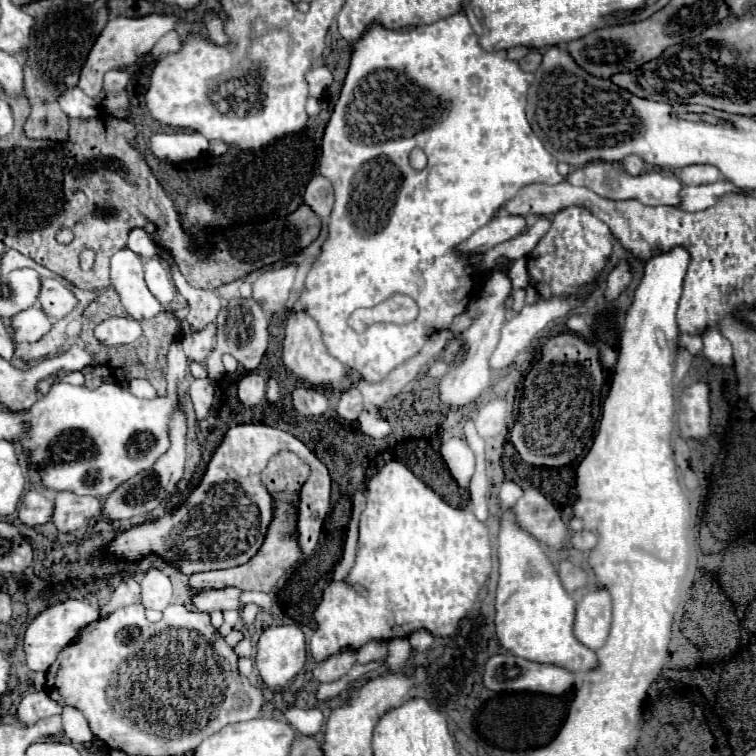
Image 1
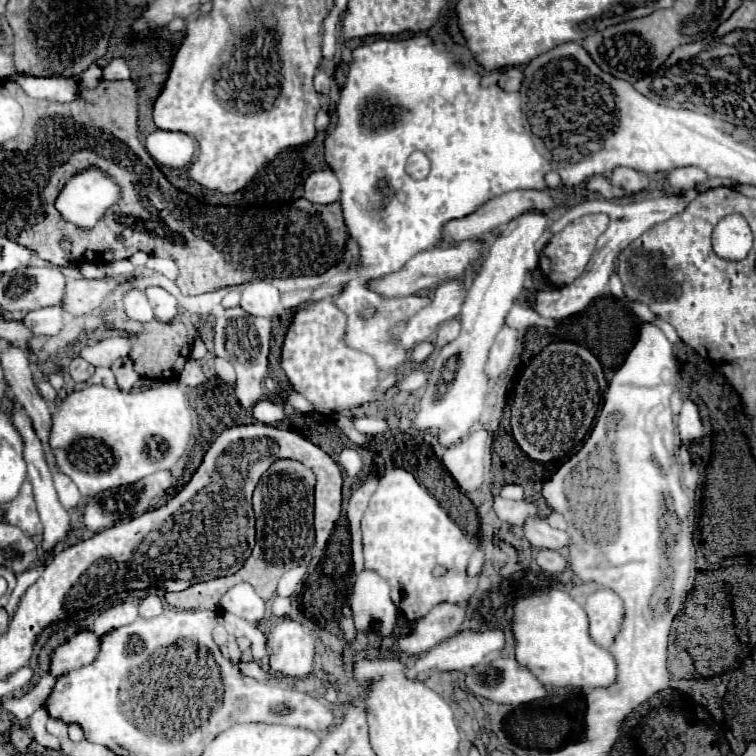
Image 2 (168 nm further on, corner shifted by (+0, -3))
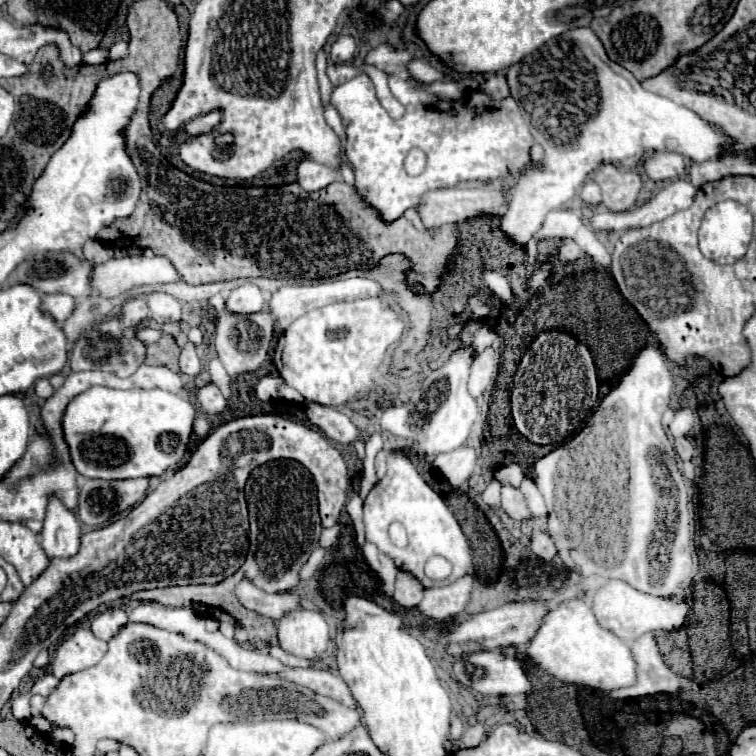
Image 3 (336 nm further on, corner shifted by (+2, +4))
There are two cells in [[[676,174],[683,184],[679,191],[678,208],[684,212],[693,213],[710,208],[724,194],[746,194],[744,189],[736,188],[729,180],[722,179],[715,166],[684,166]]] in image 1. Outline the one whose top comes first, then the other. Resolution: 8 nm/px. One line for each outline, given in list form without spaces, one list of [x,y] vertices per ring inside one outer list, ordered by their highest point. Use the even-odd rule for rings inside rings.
[[[711,165],[684,166],[678,169],[676,174],[678,180],[686,186],[710,184],[722,179],[719,170]]]
[[[719,179],[717,182],[703,185],[683,185],[679,191],[678,208],[684,212],[699,212],[710,208],[724,194],[746,194],[744,189],[736,188],[729,180]]]

